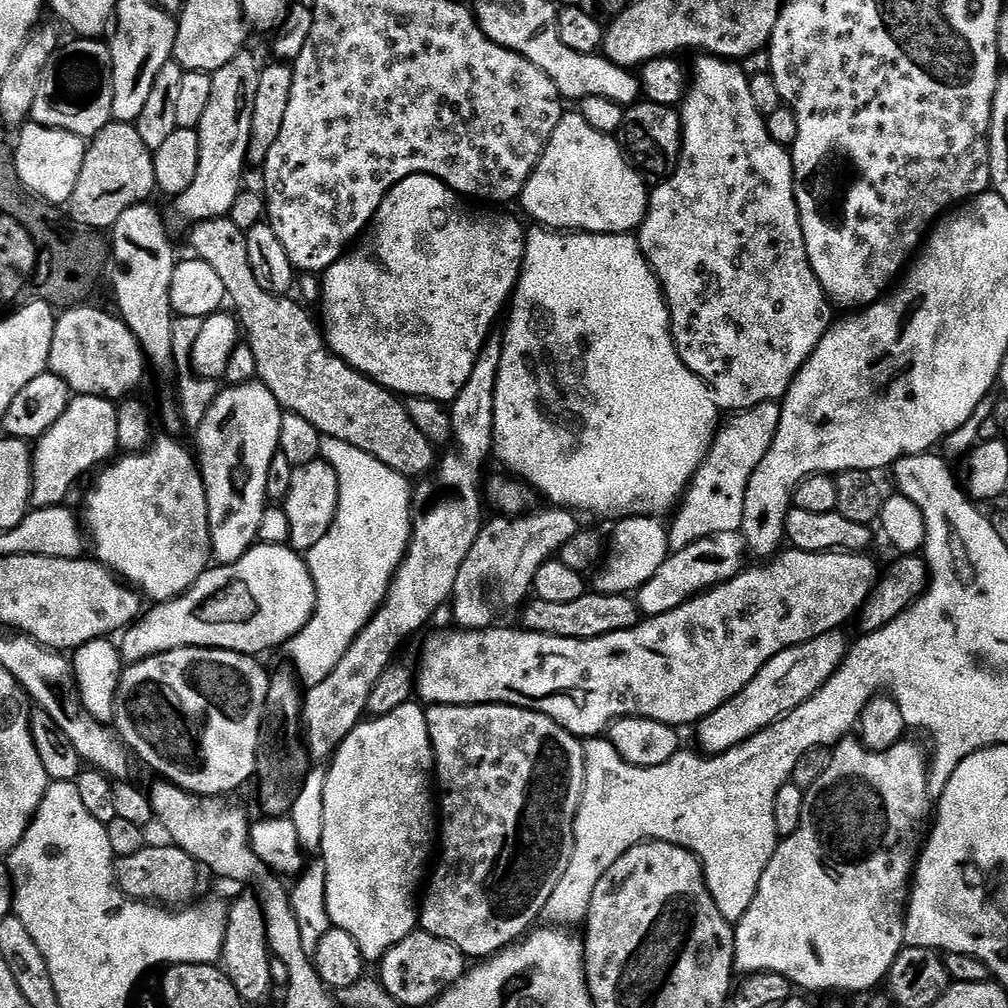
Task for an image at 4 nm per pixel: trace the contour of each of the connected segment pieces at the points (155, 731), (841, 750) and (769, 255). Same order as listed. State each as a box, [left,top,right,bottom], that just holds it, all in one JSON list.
[[112,648,269,797],[736,738,930,994],[638,54,834,414]]

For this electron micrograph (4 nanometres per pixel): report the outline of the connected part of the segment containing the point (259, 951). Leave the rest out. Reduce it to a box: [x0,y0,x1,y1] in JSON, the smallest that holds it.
[220,893,272,1005]

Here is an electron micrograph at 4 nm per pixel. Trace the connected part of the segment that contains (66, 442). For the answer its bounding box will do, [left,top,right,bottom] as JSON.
[29,395,118,508]

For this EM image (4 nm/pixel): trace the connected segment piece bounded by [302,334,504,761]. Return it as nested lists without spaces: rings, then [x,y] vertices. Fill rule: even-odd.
[[[493,334],[482,346],[466,386],[450,401],[452,441],[448,456],[441,455],[434,471],[414,488],[412,506],[412,540],[408,555],[400,563],[396,577],[388,585],[384,604],[372,621],[354,638],[350,650],[342,654],[342,662],[330,670],[322,682],[307,689],[302,713],[302,728],[306,733],[306,747],[311,759],[327,761],[348,737],[350,730],[365,719],[374,686],[387,668],[393,667],[396,651],[404,640],[412,636],[440,607],[452,599],[458,570],[470,546],[478,538],[486,523],[485,501],[482,499],[480,471],[493,455],[494,390],[498,386],[498,370],[502,366],[503,335]]]

